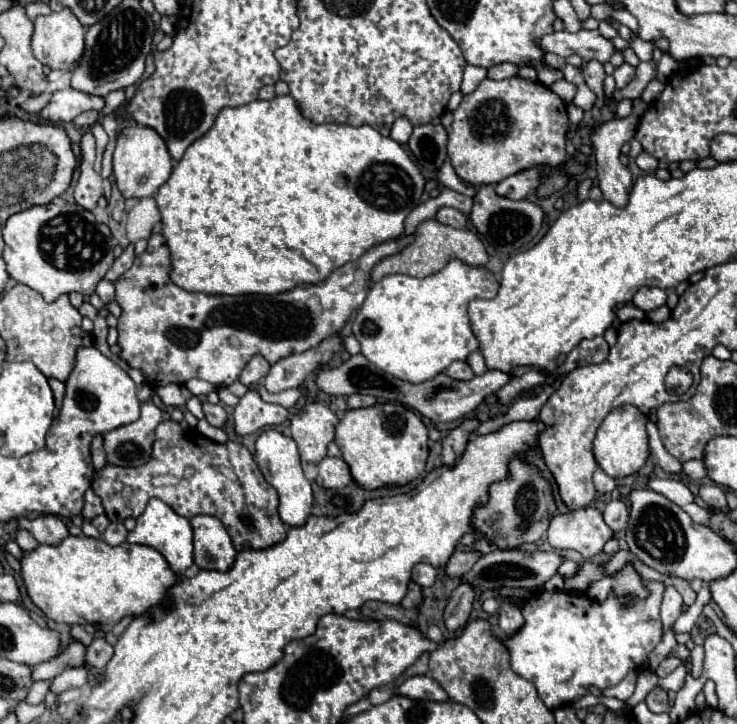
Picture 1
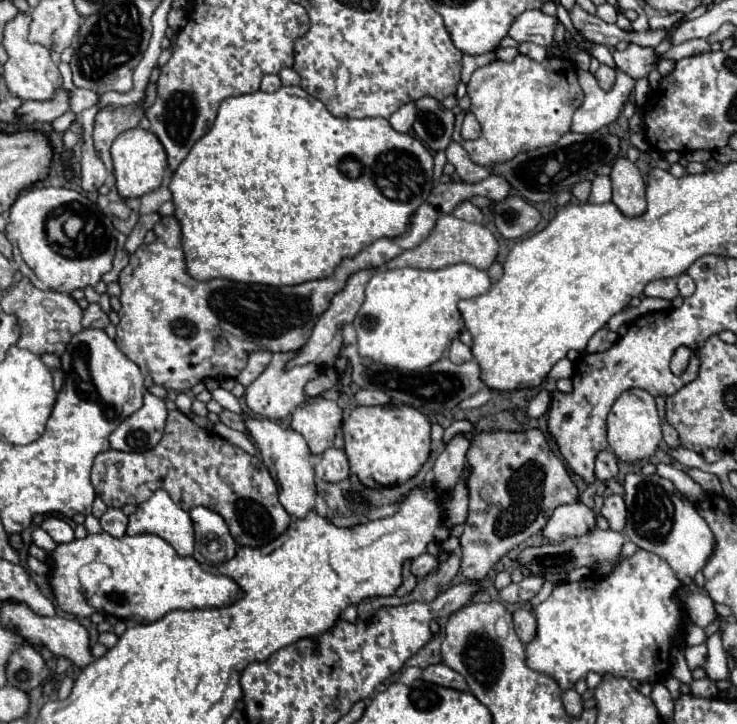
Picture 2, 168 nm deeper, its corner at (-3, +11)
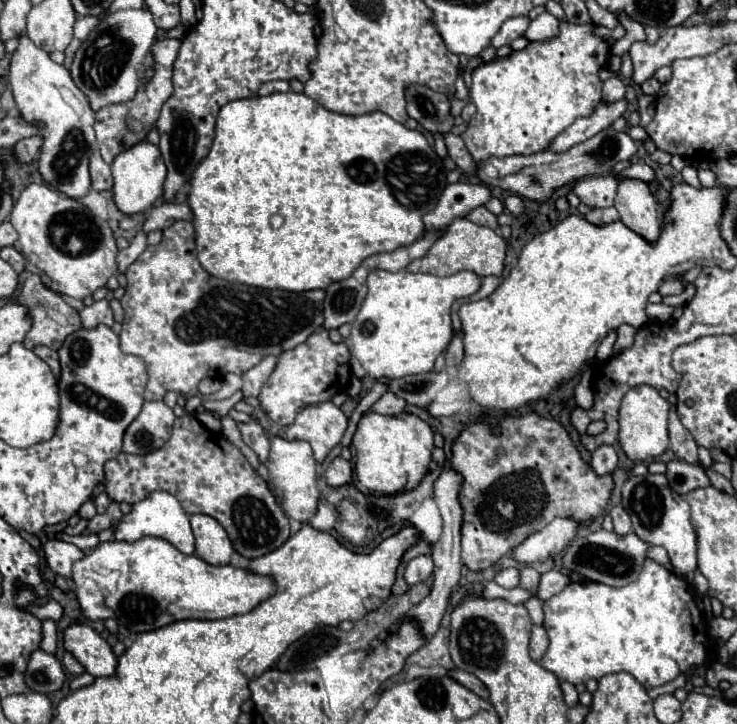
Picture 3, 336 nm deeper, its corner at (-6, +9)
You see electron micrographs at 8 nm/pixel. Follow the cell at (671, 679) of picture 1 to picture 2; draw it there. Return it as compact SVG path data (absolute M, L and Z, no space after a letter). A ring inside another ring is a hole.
M709 678L691 680L689 688L691 688L691 694L701 696L701 698L717 698L717 694L719 694L719 690L715 688L715 684L713 684Z

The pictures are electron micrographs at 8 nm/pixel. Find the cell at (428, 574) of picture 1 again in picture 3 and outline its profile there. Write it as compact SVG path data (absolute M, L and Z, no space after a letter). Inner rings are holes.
M426 554L426 556L416 556L408 562L406 566L406 572L404 572L404 578L410 586L418 584L418 582L426 582L430 576L432 576L432 570L434 570L434 564L432 564L432 556Z

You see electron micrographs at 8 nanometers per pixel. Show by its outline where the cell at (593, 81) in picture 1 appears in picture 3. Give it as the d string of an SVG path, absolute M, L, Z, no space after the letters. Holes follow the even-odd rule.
M610 78L604 82L604 90L602 90L602 98L606 102L618 102L626 96L626 86L622 84L620 78Z

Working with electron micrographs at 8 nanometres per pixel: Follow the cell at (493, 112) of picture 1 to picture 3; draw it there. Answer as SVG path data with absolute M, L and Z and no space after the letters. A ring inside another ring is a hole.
M560 22L560 32L556 38L550 38L550 40L536 40L536 42L528 42L528 46L524 50L518 50L518 52L512 52L510 56L506 58L494 58L490 62L482 62L478 68L474 68L472 72L472 86L470 86L470 100L474 102L476 106L476 114L470 118L468 122L468 128L466 132L462 134L462 140L468 148L468 152L472 154L472 158L476 162L484 162L486 158L490 156L498 156L498 158L504 158L504 156L514 156L514 154L536 154L536 152L542 152L546 150L546 146L564 130L568 128L576 118L584 118L584 116L590 116L596 106L602 102L602 80L598 76L598 72L602 68L606 68L606 60L610 58L610 46L608 42L602 38L602 36L596 36L594 34L594 24L572 24L572 22Z

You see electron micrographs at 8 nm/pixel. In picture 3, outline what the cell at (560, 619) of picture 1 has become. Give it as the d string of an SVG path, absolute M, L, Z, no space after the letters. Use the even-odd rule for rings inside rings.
M646 560L640 578L622 588L600 582L572 582L562 594L544 602L544 628L550 636L550 648L540 664L570 684L586 684L590 678L600 680L614 672L630 672L646 688L662 686L678 674L704 676L708 666L708 632L702 616L692 612L690 602L694 598L688 584L654 560Z

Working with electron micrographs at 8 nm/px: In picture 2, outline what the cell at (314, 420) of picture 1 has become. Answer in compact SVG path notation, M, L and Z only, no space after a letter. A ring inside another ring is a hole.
M309 398L303 406L295 408L291 428L307 440L313 454L321 454L333 444L341 418L343 412L335 402L325 398Z

